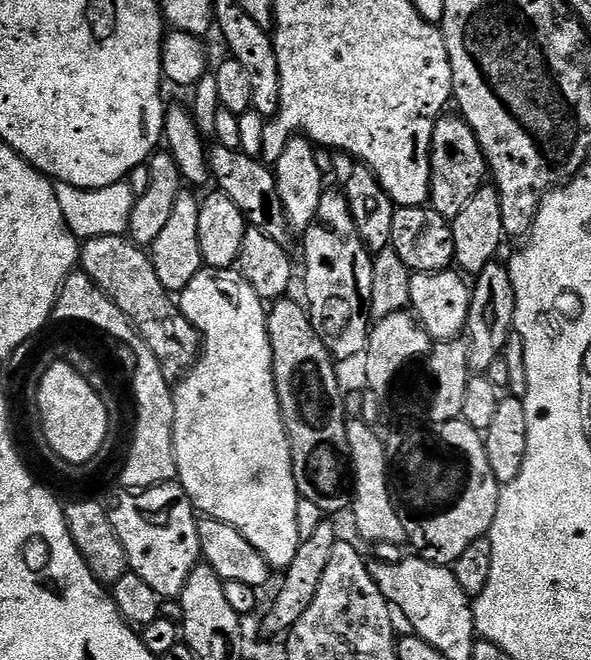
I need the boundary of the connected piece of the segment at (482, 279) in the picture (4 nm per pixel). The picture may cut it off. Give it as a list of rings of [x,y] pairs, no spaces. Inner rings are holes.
[[[496,260],[488,263],[486,269],[475,277],[471,293],[471,306],[466,326],[466,336],[469,341],[468,368],[471,373],[485,374],[493,360],[503,355],[515,325],[513,316],[516,299],[507,267]]]

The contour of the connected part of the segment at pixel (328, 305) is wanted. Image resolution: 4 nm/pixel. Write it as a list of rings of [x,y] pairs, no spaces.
[[[324,191],[316,221],[309,225],[305,239],[303,299],[314,330],[337,361],[363,357],[370,331],[368,303],[374,256],[358,234],[343,191]]]

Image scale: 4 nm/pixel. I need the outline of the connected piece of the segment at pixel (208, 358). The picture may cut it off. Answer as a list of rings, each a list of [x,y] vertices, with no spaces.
[[[217,268],[208,275],[212,276],[199,274],[191,278],[189,284],[178,293],[180,313],[188,319],[189,324],[192,325],[199,335],[200,332],[204,335],[204,353],[201,354],[200,361],[192,369],[190,369],[191,367],[187,369],[187,372],[189,371],[188,377],[180,385],[178,383],[175,385],[172,394],[172,401],[174,402],[172,445],[176,455],[176,475],[178,482],[184,487],[188,497],[192,499],[197,513],[218,522],[226,522],[230,526],[234,526],[234,530],[238,530],[238,534],[242,534],[242,538],[246,538],[246,542],[250,542],[250,546],[254,546],[254,550],[258,550],[262,554],[262,558],[266,558],[269,569],[276,570],[276,568],[280,568],[279,570],[287,570],[300,550],[301,538],[298,534],[298,522],[296,519],[298,518],[298,502],[302,497],[294,478],[288,431],[284,425],[282,410],[280,409],[278,394],[276,393],[274,370],[272,369],[272,347],[268,337],[266,304],[265,301],[260,299],[260,295],[256,293],[254,286],[250,286],[250,282],[246,282],[246,278],[239,270]]]

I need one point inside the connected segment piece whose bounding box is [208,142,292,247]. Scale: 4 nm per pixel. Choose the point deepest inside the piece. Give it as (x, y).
(251, 184)

